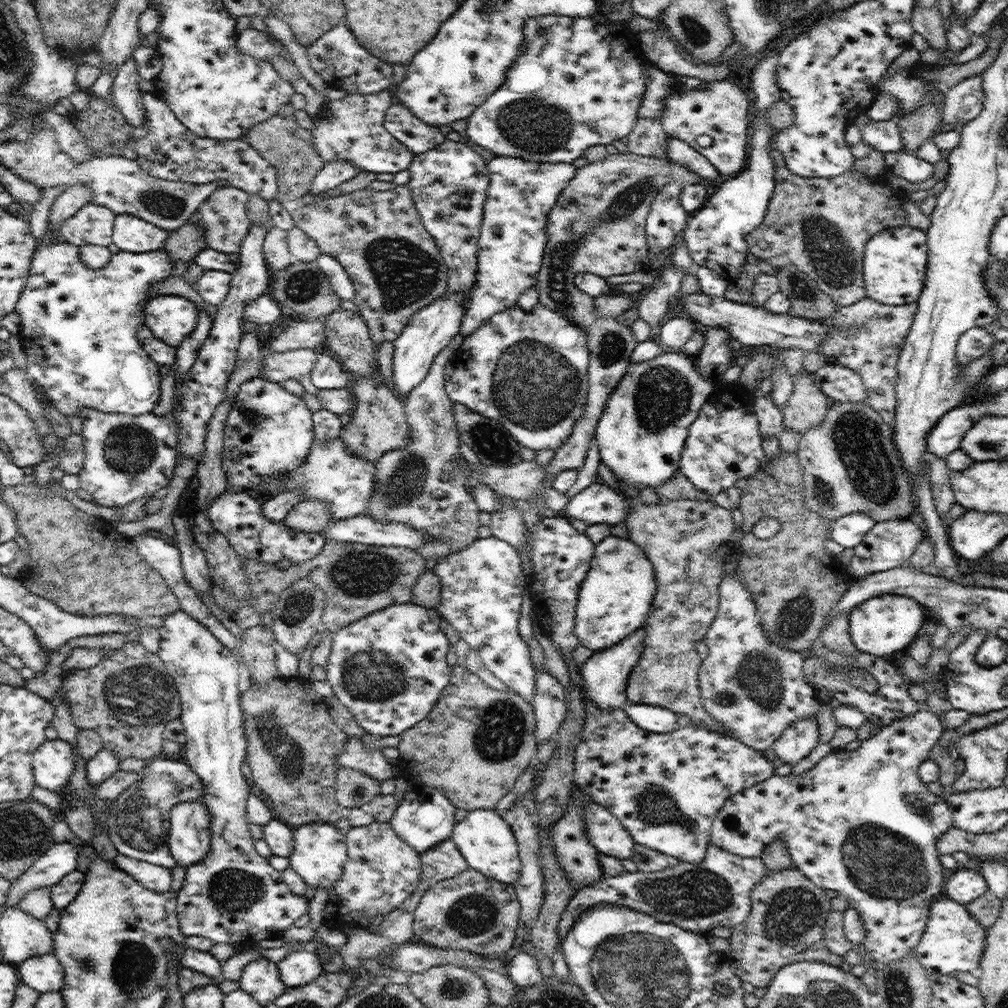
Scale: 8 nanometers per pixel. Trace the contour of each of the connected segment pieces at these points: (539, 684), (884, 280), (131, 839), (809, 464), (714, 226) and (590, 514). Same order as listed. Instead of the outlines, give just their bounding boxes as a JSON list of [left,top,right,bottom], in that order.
[[531,671,567,744],[863,225,928,305],[103,755,203,869],[798,402,914,522],[682,50,781,281],[563,483,629,526]]

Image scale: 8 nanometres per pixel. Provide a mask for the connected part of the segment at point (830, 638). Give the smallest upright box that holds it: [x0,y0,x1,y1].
[820,612,859,657]

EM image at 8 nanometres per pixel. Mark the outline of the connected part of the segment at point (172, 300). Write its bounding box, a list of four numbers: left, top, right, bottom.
[143,295,197,348]

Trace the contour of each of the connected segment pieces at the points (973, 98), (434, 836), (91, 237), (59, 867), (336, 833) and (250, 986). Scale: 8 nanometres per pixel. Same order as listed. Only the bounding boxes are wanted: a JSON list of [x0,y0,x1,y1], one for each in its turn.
[[941,76,983,130],[391,782,457,855],[55,202,116,247],[7,842,79,907],[289,823,347,889],[239,957,286,1006]]

